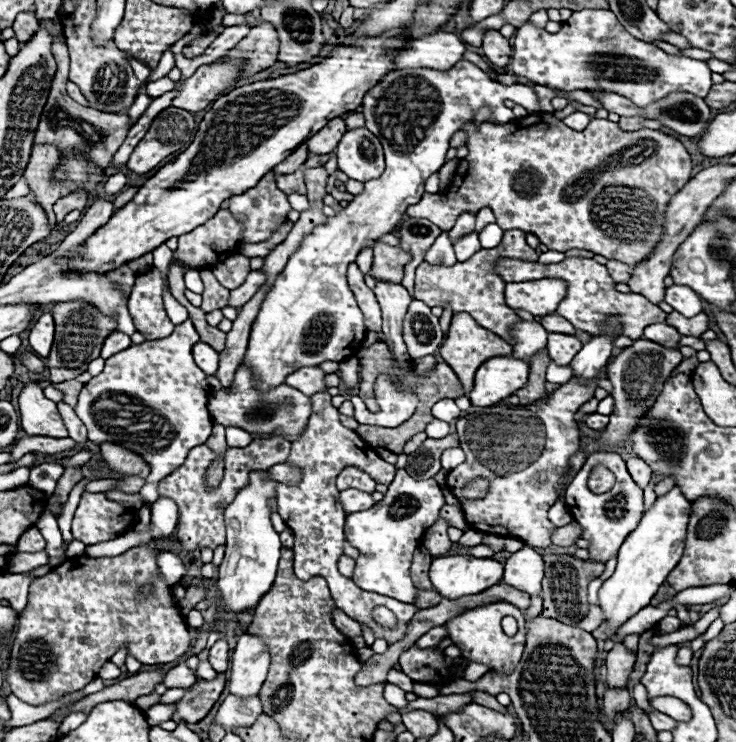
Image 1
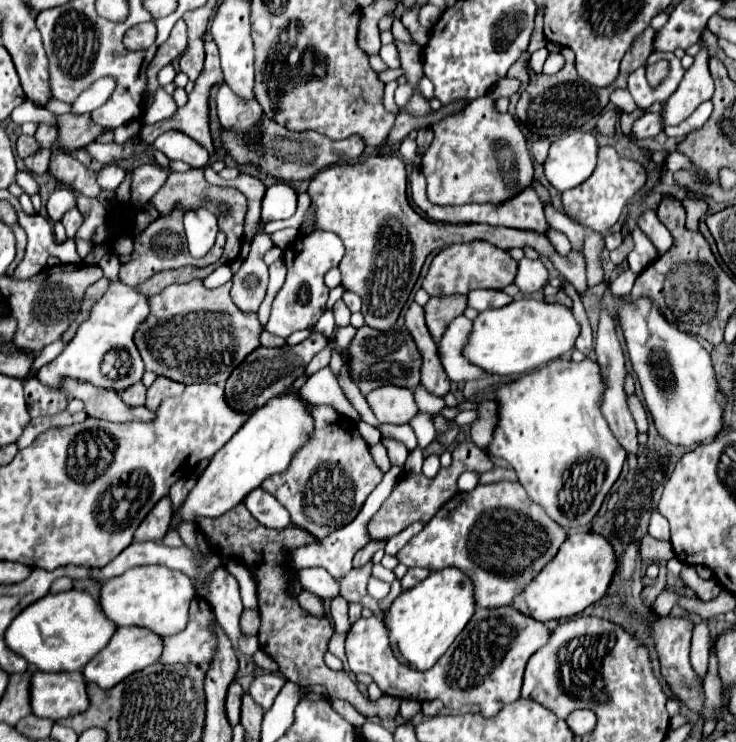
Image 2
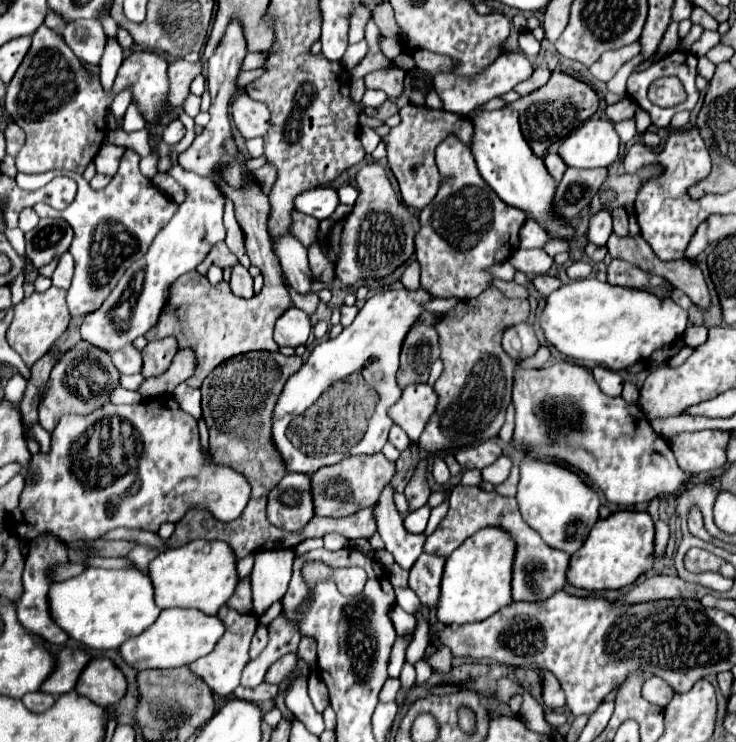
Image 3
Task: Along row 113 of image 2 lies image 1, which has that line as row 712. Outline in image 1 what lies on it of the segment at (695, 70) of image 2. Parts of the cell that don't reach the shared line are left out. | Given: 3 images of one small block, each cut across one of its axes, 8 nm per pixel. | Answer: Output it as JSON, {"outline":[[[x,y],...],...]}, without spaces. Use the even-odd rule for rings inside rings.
{"outline":[[[660,696],[660,698],[654,698],[650,702],[654,708],[658,708],[658,712],[664,712],[664,714],[670,714],[674,720],[678,722],[688,722],[692,718],[692,710],[688,704],[684,704],[682,700],[678,698],[672,698],[672,696]]]}

